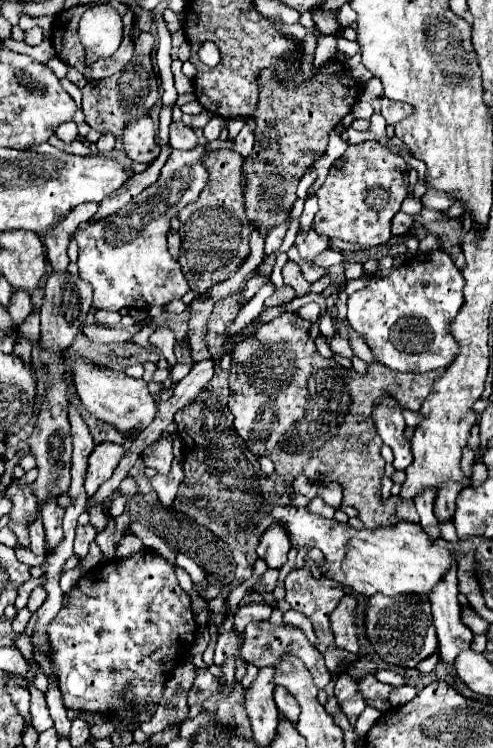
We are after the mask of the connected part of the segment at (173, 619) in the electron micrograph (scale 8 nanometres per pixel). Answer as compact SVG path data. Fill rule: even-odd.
M138 552L128 558L114 558L104 562L98 570L88 570L76 586L72 586L66 606L56 614L48 626L50 660L58 668L60 690L64 704L72 710L94 712L102 716L114 716L124 706L138 706L138 724L152 720L160 706L166 682L172 670L178 666L178 658L186 658L186 652L196 640L196 622L192 616L192 598L186 594L170 564L154 552Z

